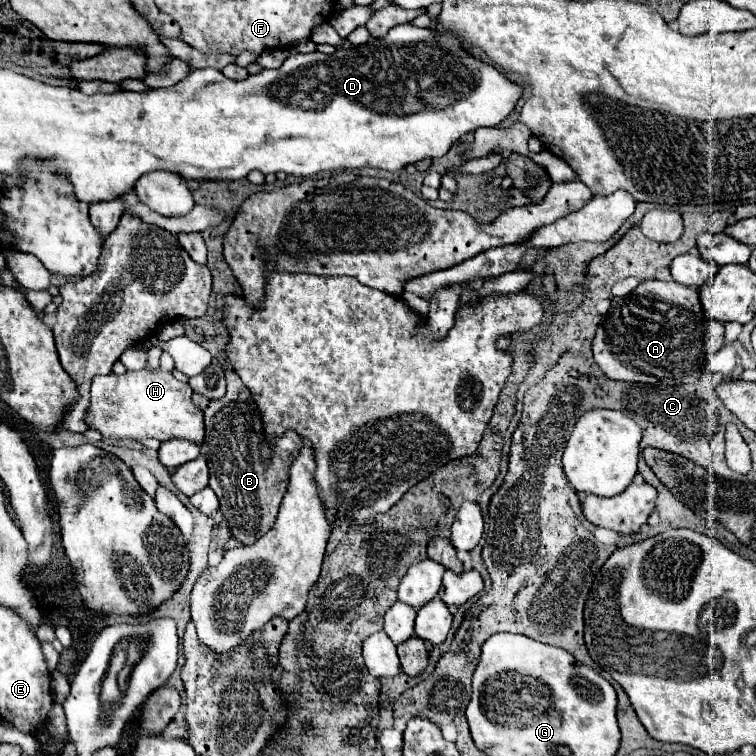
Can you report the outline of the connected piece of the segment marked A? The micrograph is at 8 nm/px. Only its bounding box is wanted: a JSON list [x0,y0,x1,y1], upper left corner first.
[592,280,724,384]

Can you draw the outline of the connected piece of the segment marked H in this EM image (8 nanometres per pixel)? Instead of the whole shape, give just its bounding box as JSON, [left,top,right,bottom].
[84,352,204,442]

